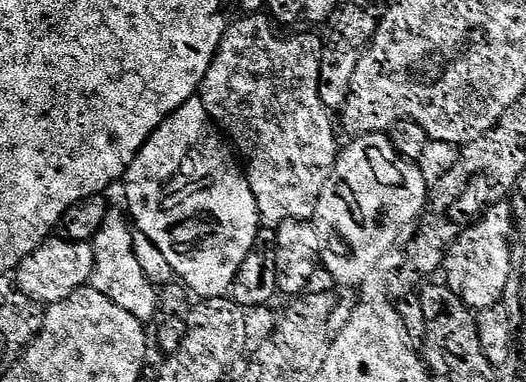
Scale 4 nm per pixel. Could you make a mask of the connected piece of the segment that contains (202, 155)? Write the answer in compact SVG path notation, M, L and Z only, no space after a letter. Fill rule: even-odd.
M201 97L188 99L155 130L126 170L125 182L125 209L133 225L144 232L144 236L148 236L148 240L152 240L160 252L164 252L168 264L172 264L177 281L199 299L223 297L233 287L240 264L244 264L248 252L254 247L260 219L256 196L252 196L252 188L243 167L210 117L208 108L204 108Z

